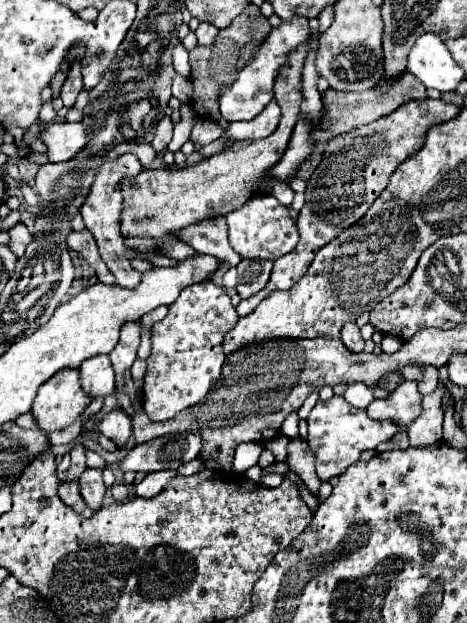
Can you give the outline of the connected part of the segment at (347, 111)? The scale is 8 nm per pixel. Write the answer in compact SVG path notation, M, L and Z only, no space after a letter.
M404 73L400 75L398 79L392 79L388 83L382 83L382 85L376 85L374 89L366 89L366 91L356 91L356 93L348 93L348 91L326 91L322 95L324 99L324 119L322 119L322 125L320 129L322 131L330 131L332 135L342 135L342 133L348 133L352 129L358 129L358 127L364 127L380 117L386 117L390 115L392 111L396 111L400 105L408 103L408 101L414 101L414 99L426 99L426 87L410 73Z

